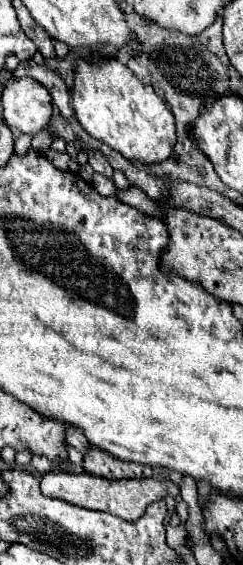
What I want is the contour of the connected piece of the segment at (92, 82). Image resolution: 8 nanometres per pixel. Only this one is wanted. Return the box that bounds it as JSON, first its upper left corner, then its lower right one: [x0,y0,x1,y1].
[73,60,175,164]

